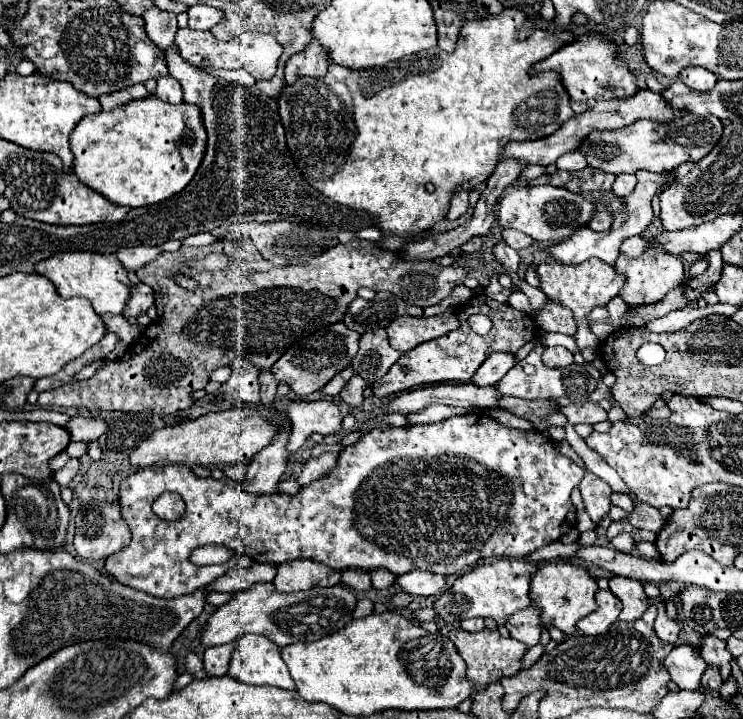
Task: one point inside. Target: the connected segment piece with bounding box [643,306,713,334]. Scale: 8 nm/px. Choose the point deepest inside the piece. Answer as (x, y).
(679, 319)

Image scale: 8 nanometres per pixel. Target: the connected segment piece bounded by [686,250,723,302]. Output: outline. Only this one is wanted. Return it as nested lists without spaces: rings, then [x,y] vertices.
[[[709,252],[709,268],[703,276],[699,276],[697,280],[693,280],[689,284],[689,289],[686,292],[686,298],[689,302],[696,302],[701,294],[705,294],[709,288],[713,288],[713,284],[719,280],[721,276],[721,268],[723,268],[723,260],[721,260],[721,252]]]

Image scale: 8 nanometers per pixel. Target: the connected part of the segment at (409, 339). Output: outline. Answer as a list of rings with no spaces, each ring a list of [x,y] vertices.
[[[443,312],[439,316],[399,316],[387,326],[389,344],[399,352],[409,352],[415,346],[439,338],[453,328],[459,328],[459,318],[455,312]]]

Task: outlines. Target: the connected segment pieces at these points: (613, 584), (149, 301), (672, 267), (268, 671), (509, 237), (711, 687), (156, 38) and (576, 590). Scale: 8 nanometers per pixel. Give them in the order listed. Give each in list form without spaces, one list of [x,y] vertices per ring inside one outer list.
[[[613,576],[609,580],[609,590],[623,604],[619,620],[627,620],[627,622],[637,620],[645,612],[645,608],[649,604],[649,600],[647,600],[639,580],[631,580],[631,578],[623,578],[623,576]]]
[[[135,284],[133,290],[131,290],[131,294],[133,294],[133,296],[131,296],[125,312],[131,314],[133,318],[145,314],[145,312],[153,306],[155,296],[153,296],[153,290],[151,290],[147,284]]]
[[[655,250],[653,258],[651,256],[643,256],[643,258],[625,258],[619,256],[615,262],[615,270],[619,274],[625,276],[625,286],[621,288],[619,296],[625,300],[625,304],[651,304],[651,302],[659,302],[673,286],[677,286],[679,282],[683,282],[685,278],[685,268],[683,262],[677,256],[669,256],[665,252]]]
[[[261,634],[239,636],[229,674],[253,686],[275,686],[283,690],[295,688],[289,670],[281,660],[279,646]]]
[[[505,230],[503,232],[503,240],[513,248],[513,250],[523,250],[523,248],[529,248],[533,244],[533,240],[523,234],[523,232],[515,232],[515,230]]]
[[[707,668],[707,672],[703,674],[703,680],[701,680],[701,688],[703,690],[709,690],[709,692],[717,692],[719,690],[719,686],[723,684],[723,680],[721,680],[721,676],[719,676],[719,670],[715,670],[715,668]]]
[[[151,8],[151,10],[143,12],[143,20],[145,20],[147,36],[165,54],[167,48],[171,48],[173,36],[177,32],[177,18],[175,18],[175,14],[163,12],[159,8]]]
[[[541,564],[539,570],[535,572],[531,580],[531,604],[539,608],[541,612],[541,626],[549,628],[555,626],[559,628],[565,636],[577,634],[577,620],[591,614],[597,604],[595,604],[595,592],[597,592],[597,582],[587,574],[583,566],[577,564]]]

